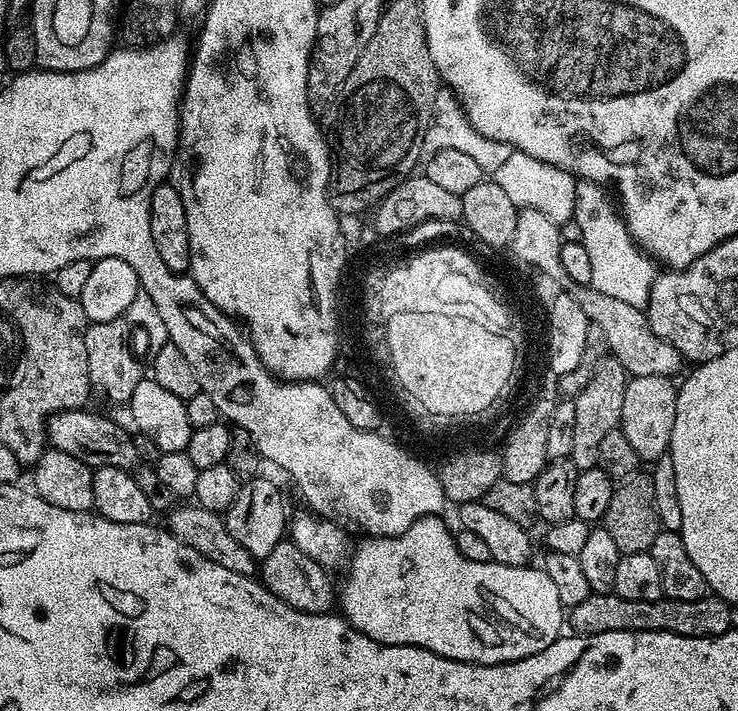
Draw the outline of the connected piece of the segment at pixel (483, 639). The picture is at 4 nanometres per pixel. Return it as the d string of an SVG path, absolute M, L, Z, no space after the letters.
M425 514L410 530L406 530L400 536L368 536L360 545L355 545L350 556L350 563L346 569L348 577L344 580L344 589L339 589L338 604L342 609L342 615L352 627L358 629L362 634L366 634L371 640L377 640L379 644L405 644L406 646L418 646L438 654L442 658L451 660L461 660L467 664L509 664L522 658L530 658L530 654L538 654L546 650L554 641L559 640L566 628L566 609L562 601L558 598L558 589L554 586L554 581L550 579L550 574L544 572L543 567L506 566L495 562L470 562L470 558L462 558L456 549L456 537L448 528L432 514Z

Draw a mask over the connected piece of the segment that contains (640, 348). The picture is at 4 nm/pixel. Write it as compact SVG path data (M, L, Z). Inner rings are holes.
M572 284L572 296L582 306L582 314L586 314L589 324L599 326L602 338L606 338L609 353L622 362L622 366L633 376L667 376L675 377L675 372L682 365L682 357L670 342L658 338L648 325L647 315L641 309L630 306L630 302L622 302L622 298L610 298L610 294L602 294L598 289L583 284Z

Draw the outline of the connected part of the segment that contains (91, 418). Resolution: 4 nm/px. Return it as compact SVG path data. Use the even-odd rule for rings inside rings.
M72 408L69 412L56 412L48 417L48 444L78 458L93 470L97 468L135 469L140 452L132 441L133 433L131 431L128 433L122 425L115 424L108 416L99 416L96 412L88 411L84 408Z

